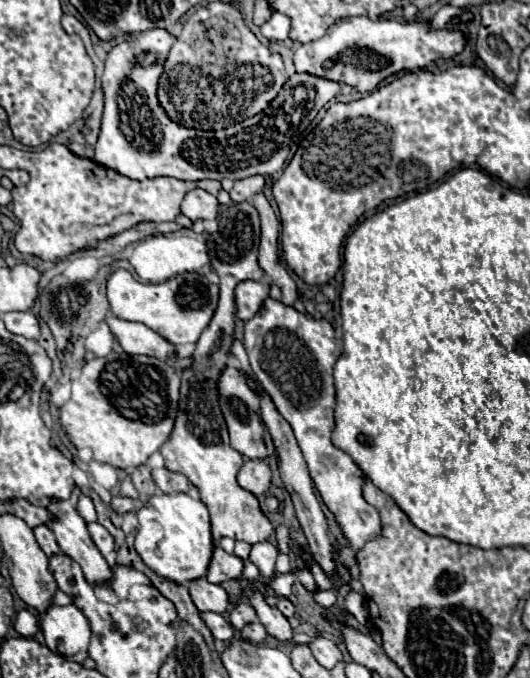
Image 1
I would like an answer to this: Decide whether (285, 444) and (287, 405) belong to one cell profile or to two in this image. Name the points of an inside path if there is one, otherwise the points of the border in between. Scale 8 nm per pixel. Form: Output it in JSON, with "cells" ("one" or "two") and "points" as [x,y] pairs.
{"cells":"two","points":[[258,382],[270,395],[284,420],[292,427],[299,451],[302,451],[310,478],[313,480],[313,485]]}

